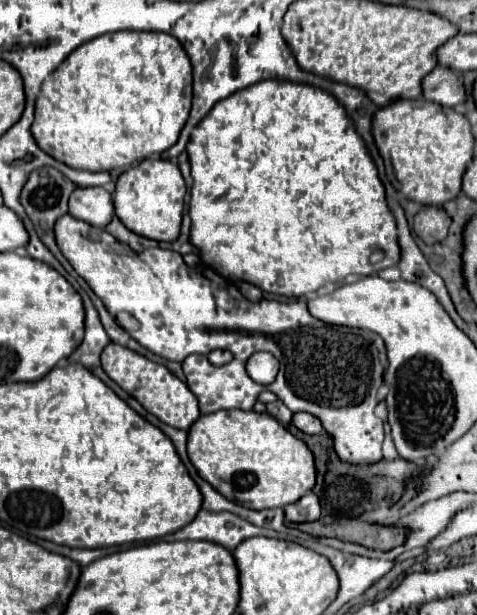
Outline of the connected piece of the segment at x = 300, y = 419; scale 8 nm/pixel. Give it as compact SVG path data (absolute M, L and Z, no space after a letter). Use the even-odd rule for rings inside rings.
M295 412L293 418L291 418L291 424L295 428L299 428L301 432L305 432L305 434L319 434L323 430L321 422L315 416L307 414L307 412Z

